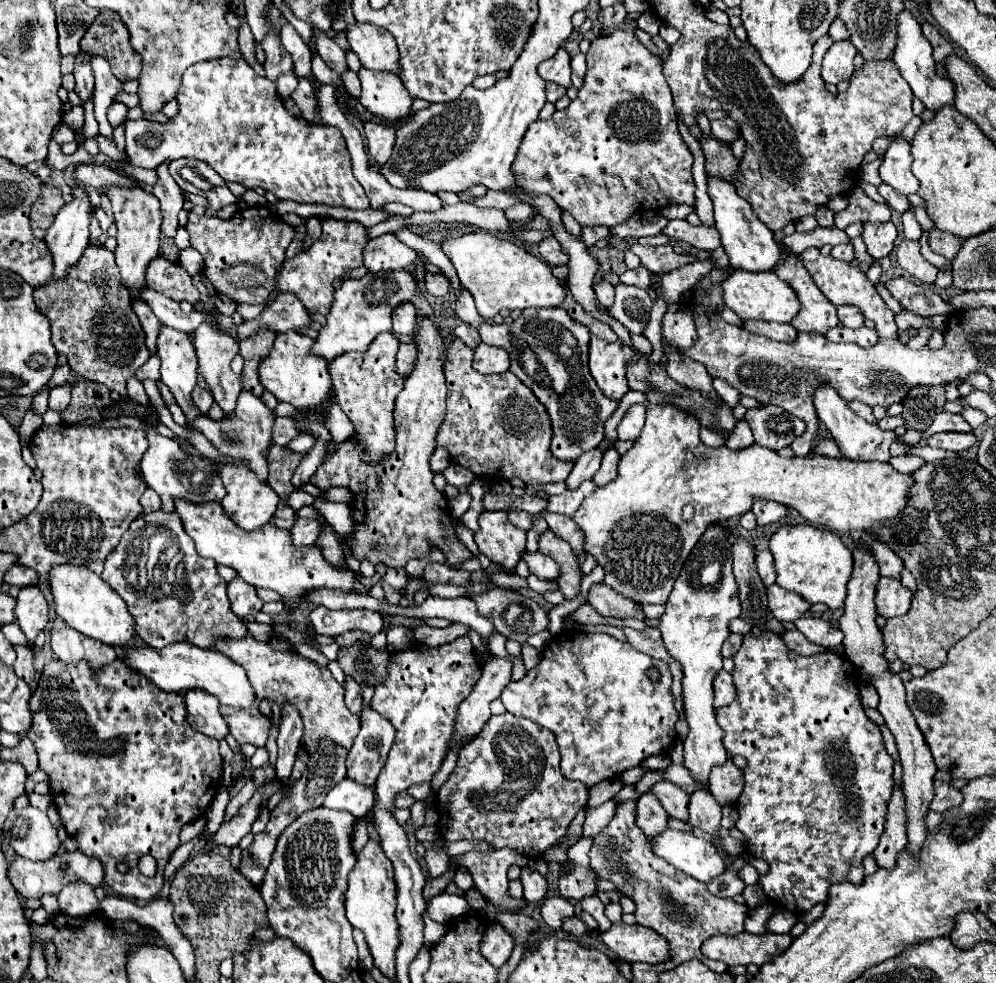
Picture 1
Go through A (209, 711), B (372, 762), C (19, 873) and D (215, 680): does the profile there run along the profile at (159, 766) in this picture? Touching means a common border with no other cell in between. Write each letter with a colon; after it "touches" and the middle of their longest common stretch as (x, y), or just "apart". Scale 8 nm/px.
A: touches (193, 727)
B: apart
C: touches (95, 859)
D: touches (146, 678)

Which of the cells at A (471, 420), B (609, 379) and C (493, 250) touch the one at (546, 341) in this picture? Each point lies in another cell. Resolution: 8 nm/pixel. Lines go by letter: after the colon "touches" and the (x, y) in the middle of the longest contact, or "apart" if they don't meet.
A: touches (547, 413)
B: touches (593, 377)
C: touches (541, 307)

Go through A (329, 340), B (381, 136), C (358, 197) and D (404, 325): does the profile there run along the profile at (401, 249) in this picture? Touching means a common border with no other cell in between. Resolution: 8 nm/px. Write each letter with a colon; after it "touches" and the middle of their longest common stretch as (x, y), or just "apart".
A: touches (384, 271)
B: apart
C: apart
D: apart

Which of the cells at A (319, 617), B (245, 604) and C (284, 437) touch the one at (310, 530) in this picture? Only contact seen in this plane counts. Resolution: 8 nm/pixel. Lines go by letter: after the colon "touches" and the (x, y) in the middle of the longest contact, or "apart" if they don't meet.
A: apart
B: apart
C: apart

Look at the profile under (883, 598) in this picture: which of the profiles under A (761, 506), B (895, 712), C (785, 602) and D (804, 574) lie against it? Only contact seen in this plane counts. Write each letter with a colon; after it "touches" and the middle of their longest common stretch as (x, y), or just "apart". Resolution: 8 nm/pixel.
A: apart
B: touches (875, 596)
C: apart
D: apart

